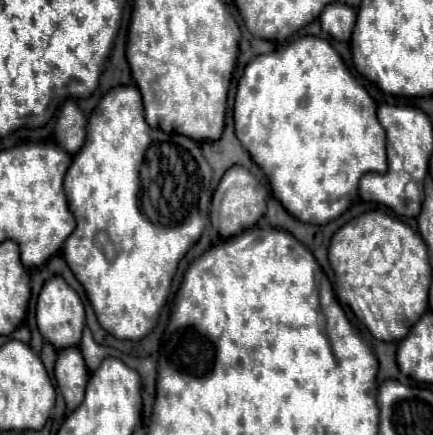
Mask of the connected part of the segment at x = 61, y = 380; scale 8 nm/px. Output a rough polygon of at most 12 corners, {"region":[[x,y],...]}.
{"region":[[76,347],[58,351],[54,377],[68,411],[82,403],[88,369]]}

